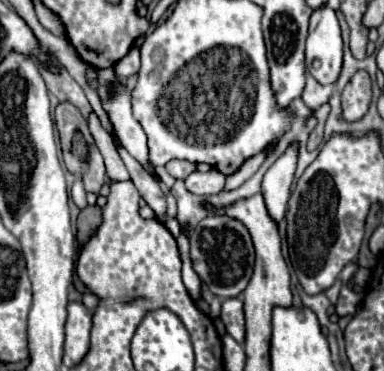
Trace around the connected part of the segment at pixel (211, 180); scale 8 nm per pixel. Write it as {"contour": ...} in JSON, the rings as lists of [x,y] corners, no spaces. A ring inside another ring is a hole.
{"contour":[[[210,168],[208,172],[198,172],[198,170],[192,172],[184,182],[190,192],[200,194],[200,196],[210,196],[224,190],[226,176],[220,174],[216,168]]]}

